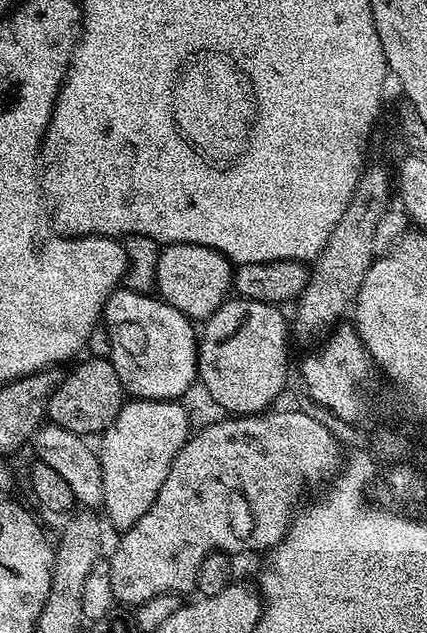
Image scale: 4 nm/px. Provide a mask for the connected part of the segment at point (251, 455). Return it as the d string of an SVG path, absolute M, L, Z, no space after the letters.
M268 410L262 414L253 416L235 416L234 418L223 418L216 424L211 424L208 428L203 428L199 433L188 439L183 445L183 449L177 454L153 506L145 510L145 518L141 518L132 528L126 529L119 540L119 545L115 548L115 553L109 556L109 578L113 582L113 594L120 605L128 604L134 606L141 602L149 602L149 598L160 596L166 592L172 594L184 594L183 592L192 591L195 588L195 579L197 570L201 570L201 562L214 552L226 552L236 554L235 552L263 552L273 550L285 538L285 534L291 528L291 522L300 511L301 503L299 499L303 496L303 491L311 492L314 488L322 489L330 485L335 477L341 471L341 465L345 460L345 451L339 445L339 440L318 420L315 416L310 416L307 412L275 412Z

